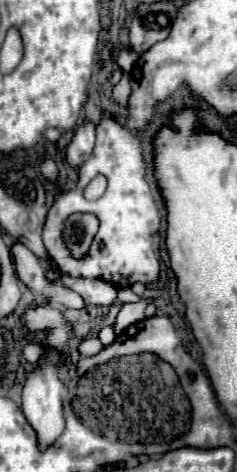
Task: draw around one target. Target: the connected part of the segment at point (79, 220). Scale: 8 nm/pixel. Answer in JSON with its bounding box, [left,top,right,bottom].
[63,213,99,259]

